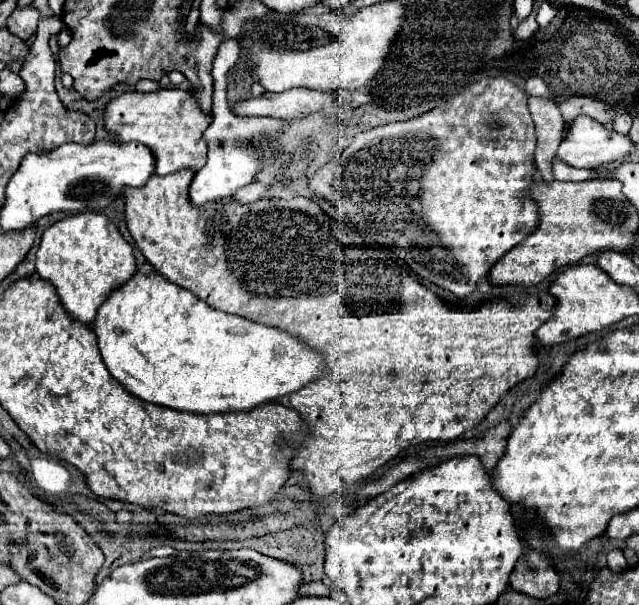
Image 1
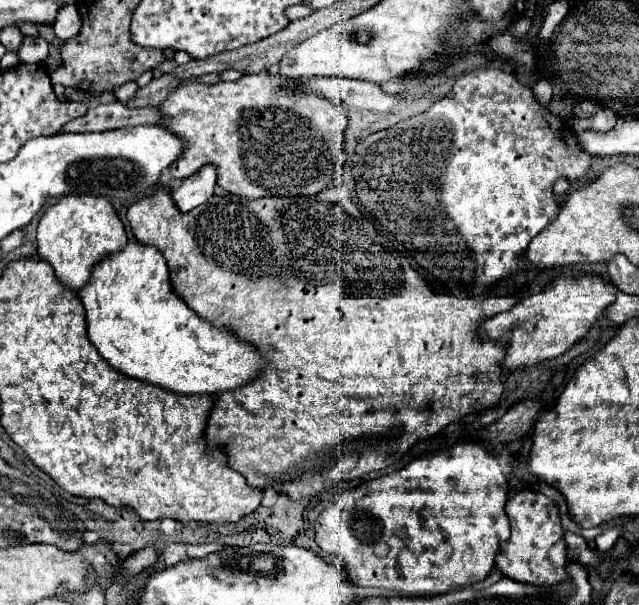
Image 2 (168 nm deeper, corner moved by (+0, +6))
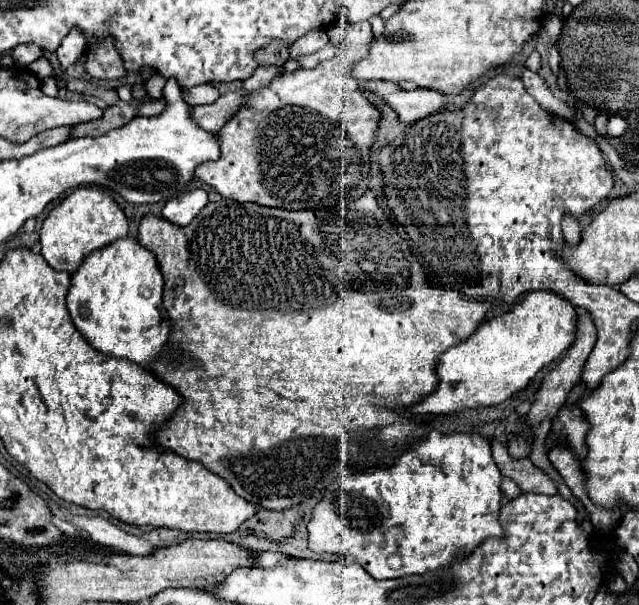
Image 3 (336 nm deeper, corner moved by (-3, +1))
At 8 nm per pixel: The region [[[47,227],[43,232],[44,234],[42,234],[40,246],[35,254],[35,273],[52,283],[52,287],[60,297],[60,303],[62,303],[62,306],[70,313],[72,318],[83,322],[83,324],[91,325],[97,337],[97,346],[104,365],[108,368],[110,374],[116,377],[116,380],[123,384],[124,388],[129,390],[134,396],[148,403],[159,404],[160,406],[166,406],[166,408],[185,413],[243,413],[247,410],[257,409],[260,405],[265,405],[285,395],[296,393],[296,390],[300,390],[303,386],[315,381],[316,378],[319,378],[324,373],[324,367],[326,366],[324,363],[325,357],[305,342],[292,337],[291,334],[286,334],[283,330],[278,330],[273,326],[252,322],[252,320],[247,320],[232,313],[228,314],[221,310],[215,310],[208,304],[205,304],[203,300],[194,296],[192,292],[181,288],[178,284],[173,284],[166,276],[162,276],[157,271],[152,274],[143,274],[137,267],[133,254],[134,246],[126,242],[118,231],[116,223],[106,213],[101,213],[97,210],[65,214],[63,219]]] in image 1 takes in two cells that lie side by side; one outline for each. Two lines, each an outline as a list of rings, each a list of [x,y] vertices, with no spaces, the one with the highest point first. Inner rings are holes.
[[[98,210],[65,214],[63,219],[47,227],[35,254],[35,273],[52,283],[52,287],[60,297],[60,303],[72,318],[83,324],[92,325],[98,309],[108,295],[128,281],[138,269],[133,254],[134,246],[126,242],[118,231],[116,223],[106,213]]]
[[[136,269],[128,281],[124,282],[119,288],[115,288],[108,295],[108,298],[98,309],[91,327],[96,334],[97,346],[104,365],[108,368],[110,374],[116,377],[120,384],[123,384],[126,390],[148,403],[159,404],[160,406],[166,406],[166,408],[185,413],[243,413],[247,410],[257,409],[260,405],[265,405],[285,395],[296,393],[296,390],[300,390],[303,386],[319,378],[324,373],[324,367],[326,366],[324,363],[325,357],[305,342],[301,342],[300,339],[294,338],[291,334],[286,334],[283,330],[278,330],[273,326],[265,326],[265,324],[252,322],[252,320],[247,320],[232,313],[228,314],[221,310],[215,310],[208,304],[205,304],[203,300],[194,296],[192,292],[181,288],[178,284],[173,284],[166,276],[162,276],[157,271],[152,274],[143,274]]]

